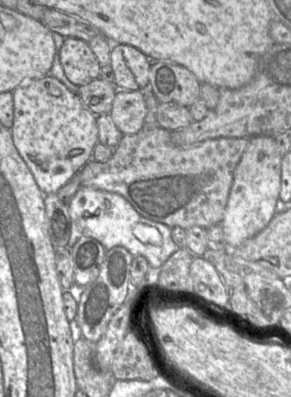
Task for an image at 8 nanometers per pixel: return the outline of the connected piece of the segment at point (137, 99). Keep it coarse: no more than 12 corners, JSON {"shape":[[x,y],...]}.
{"shape":[[118,90],[110,115],[124,135],[144,127],[141,91]]}

